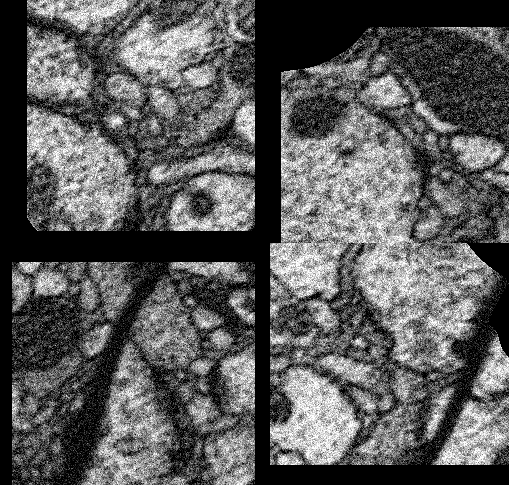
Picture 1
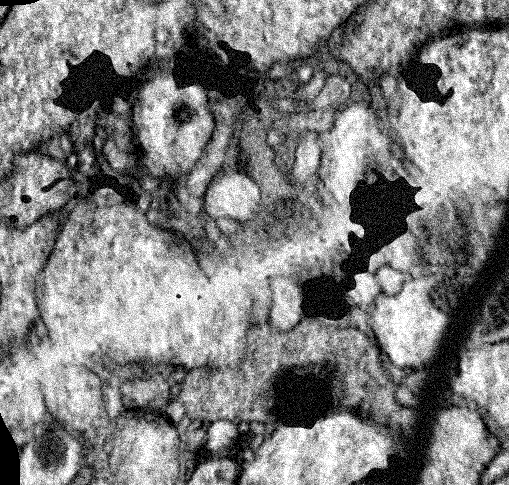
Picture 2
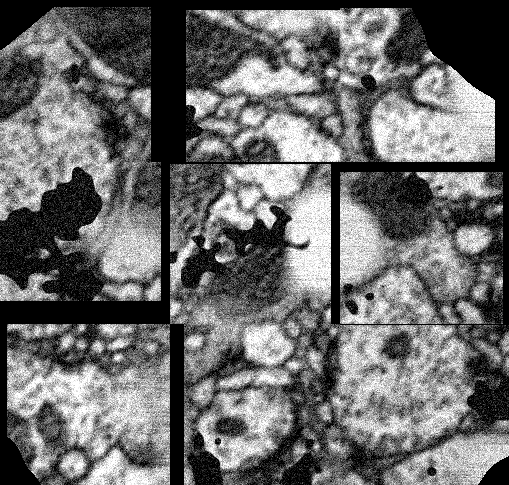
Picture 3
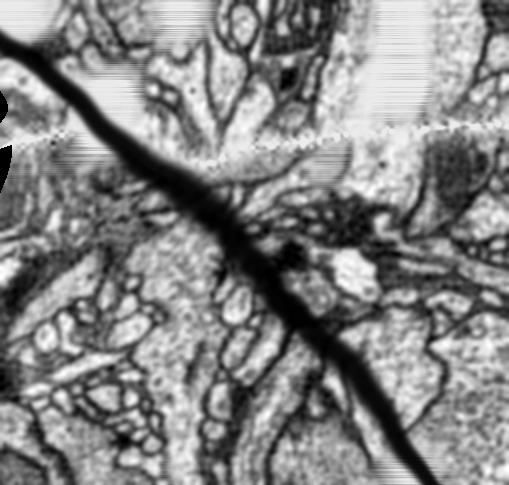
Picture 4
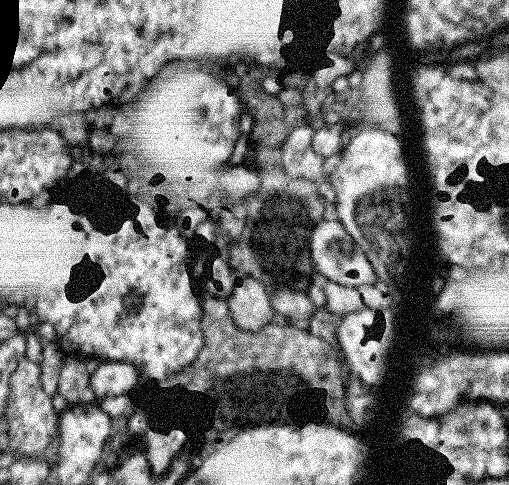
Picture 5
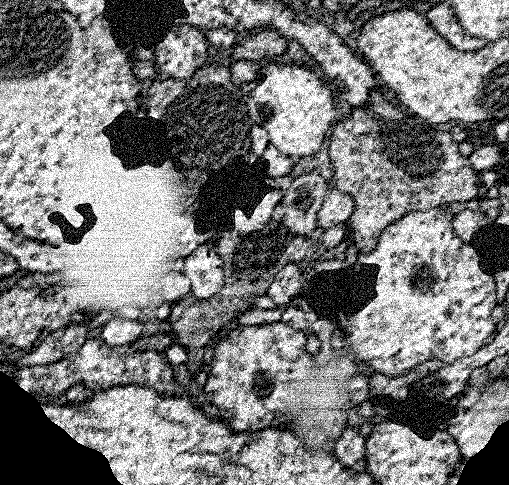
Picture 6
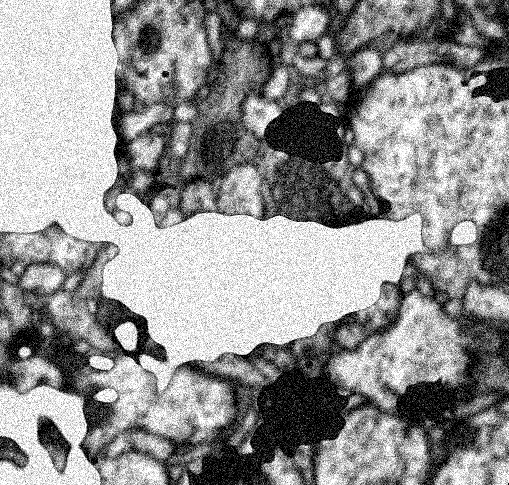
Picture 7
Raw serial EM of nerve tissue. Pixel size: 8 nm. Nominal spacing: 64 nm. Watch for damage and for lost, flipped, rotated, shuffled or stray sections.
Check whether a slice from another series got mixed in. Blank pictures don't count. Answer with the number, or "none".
4

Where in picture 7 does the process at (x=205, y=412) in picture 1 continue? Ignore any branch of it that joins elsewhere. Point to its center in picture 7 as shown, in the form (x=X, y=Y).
(x=41, y=280)

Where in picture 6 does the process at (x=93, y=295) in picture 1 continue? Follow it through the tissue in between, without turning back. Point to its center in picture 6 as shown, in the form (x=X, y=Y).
(x=303, y=198)

